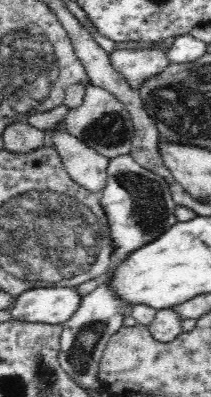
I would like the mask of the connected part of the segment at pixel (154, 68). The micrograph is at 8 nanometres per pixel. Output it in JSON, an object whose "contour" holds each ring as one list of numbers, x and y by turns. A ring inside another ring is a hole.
{"contour":[[165,48,117,49,110,54,114,69,135,89,143,80,163,72,170,64]]}

